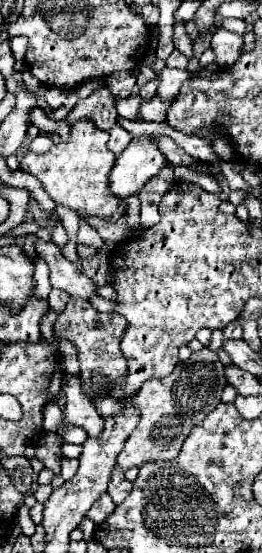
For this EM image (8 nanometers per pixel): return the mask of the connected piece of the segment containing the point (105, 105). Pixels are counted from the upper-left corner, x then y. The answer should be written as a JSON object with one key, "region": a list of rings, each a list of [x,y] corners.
{"region":[[[104,85],[100,89],[96,89],[90,97],[80,99],[66,115],[70,127],[74,127],[74,123],[78,119],[90,119],[94,121],[94,125],[102,131],[108,131],[114,123],[116,123],[116,99],[112,97],[112,91]]]}

